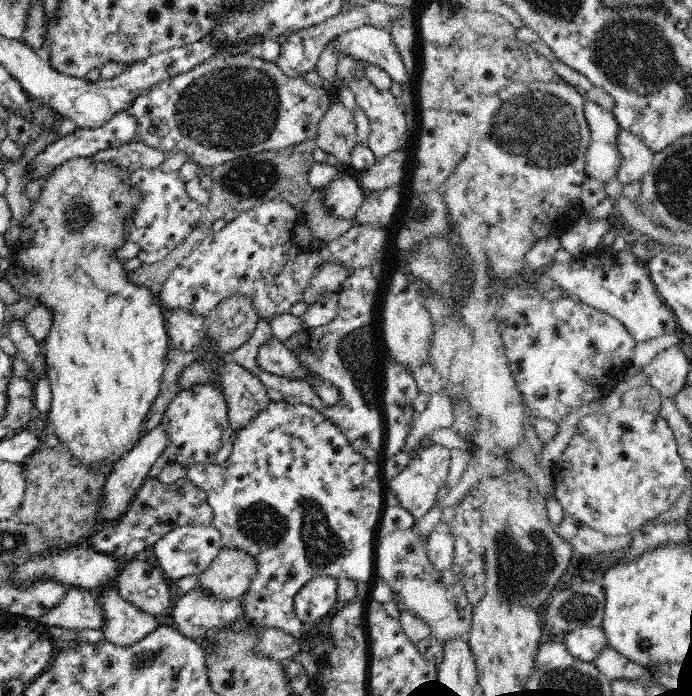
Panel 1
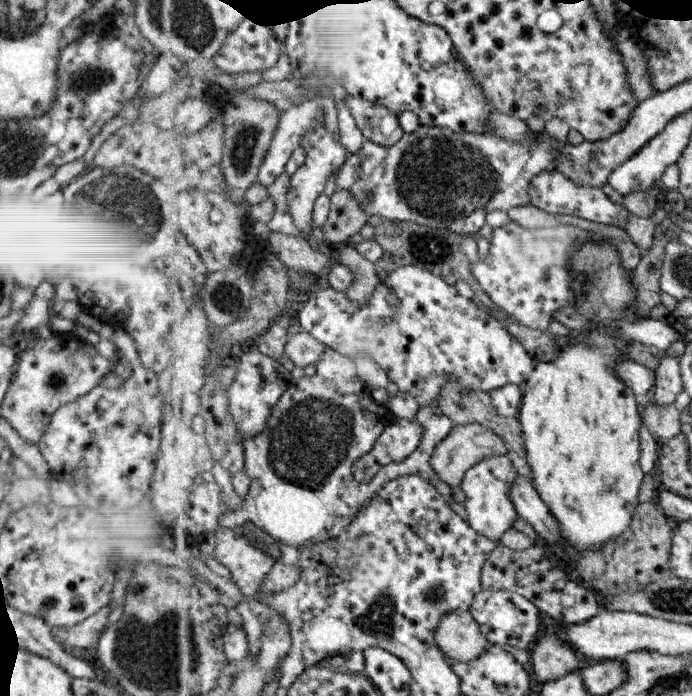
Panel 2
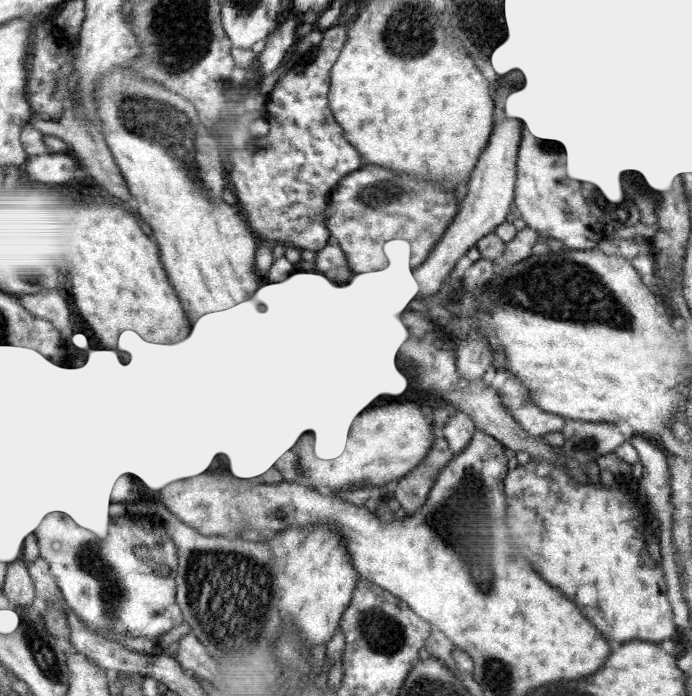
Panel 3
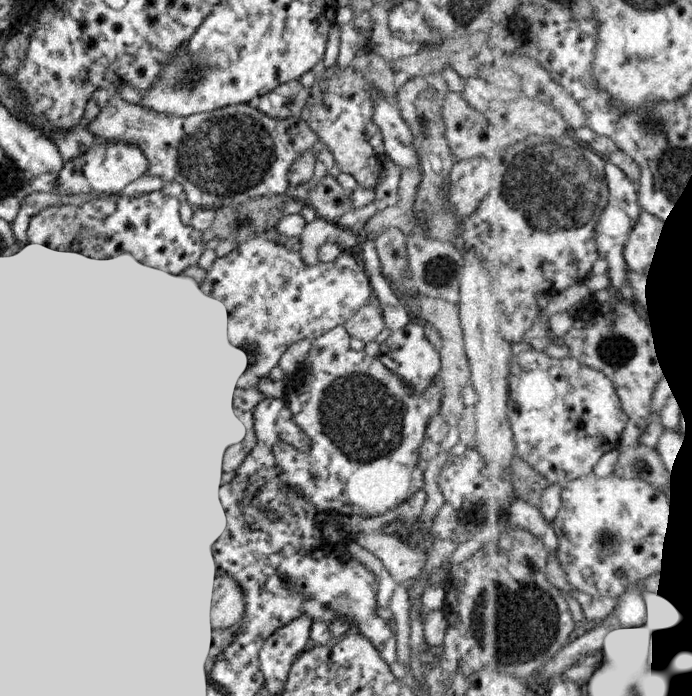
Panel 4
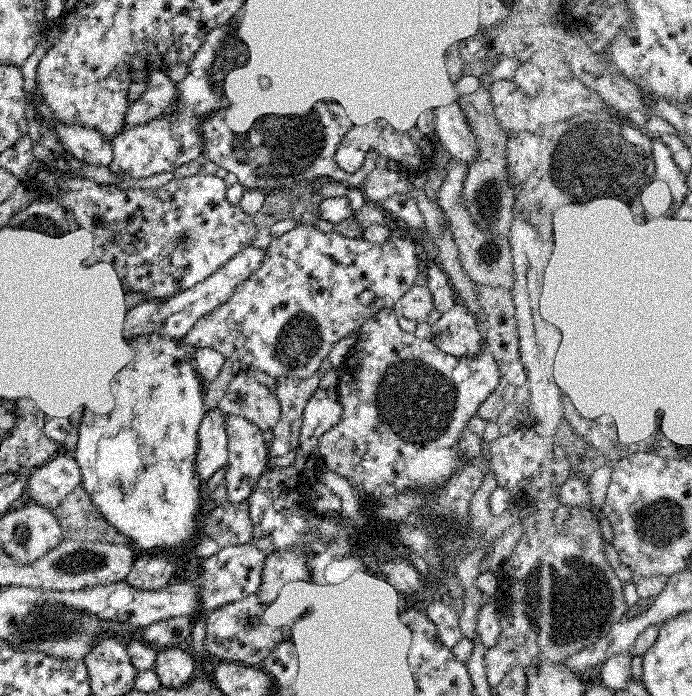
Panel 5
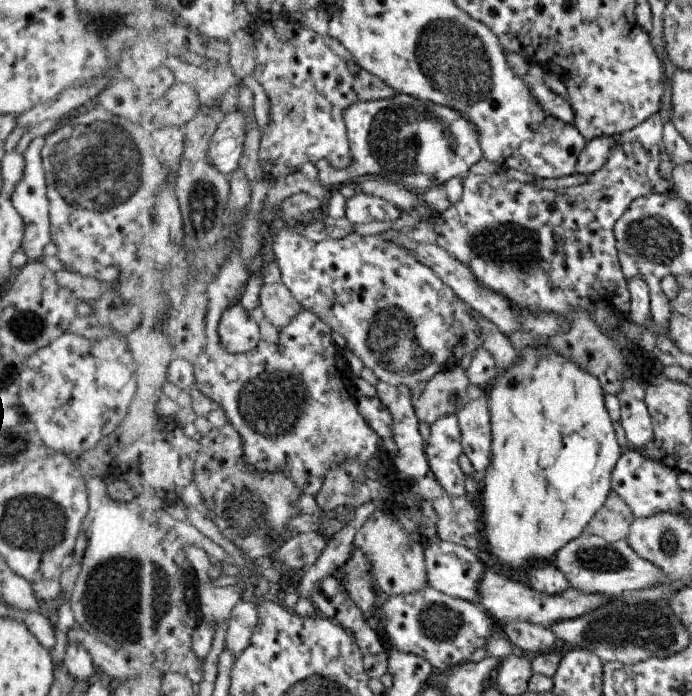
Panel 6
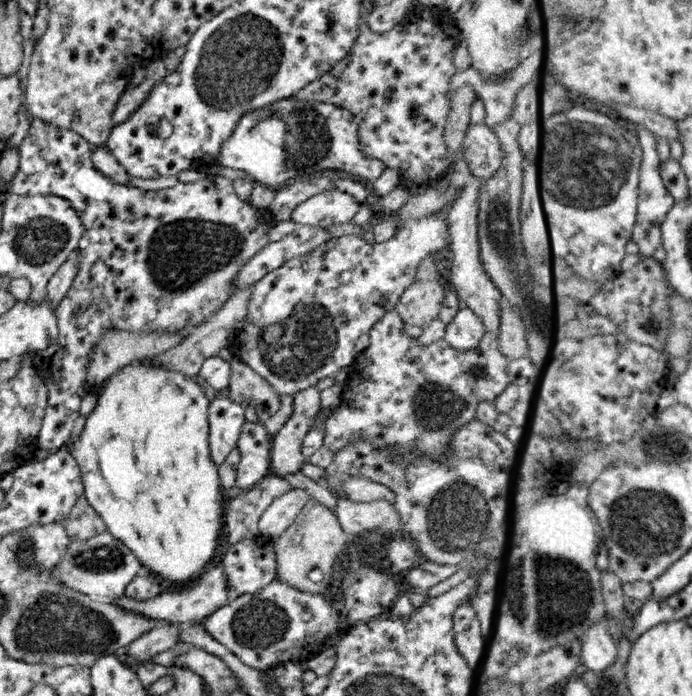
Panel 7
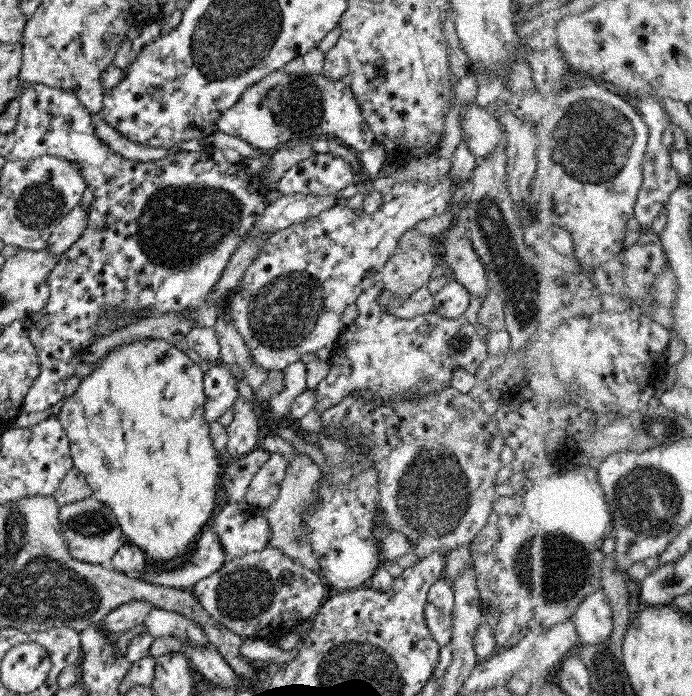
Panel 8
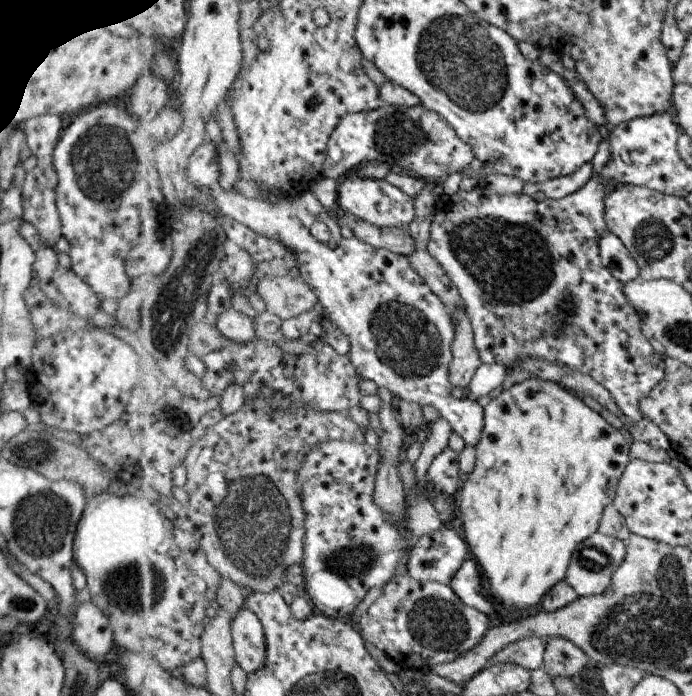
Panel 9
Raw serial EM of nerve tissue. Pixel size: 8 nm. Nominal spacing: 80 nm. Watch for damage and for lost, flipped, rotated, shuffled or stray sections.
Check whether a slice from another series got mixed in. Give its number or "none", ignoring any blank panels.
3

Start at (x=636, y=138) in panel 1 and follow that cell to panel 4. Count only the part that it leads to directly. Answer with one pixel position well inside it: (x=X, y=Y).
(x=643, y=249)

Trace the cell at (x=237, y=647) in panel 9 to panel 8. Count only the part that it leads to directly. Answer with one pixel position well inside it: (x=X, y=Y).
(x=439, y=599)

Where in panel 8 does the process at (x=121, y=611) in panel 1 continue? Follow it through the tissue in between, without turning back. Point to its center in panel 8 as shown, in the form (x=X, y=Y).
(x=171, y=685)

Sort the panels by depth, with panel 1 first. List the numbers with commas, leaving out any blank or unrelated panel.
1, 2, 4, 5, 6, 7, 8, 9

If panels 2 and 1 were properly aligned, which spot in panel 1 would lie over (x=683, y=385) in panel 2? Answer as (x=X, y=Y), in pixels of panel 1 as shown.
(x=0, y=327)

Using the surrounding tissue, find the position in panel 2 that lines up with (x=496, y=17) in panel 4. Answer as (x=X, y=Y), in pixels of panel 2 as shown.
(x=170, y=45)

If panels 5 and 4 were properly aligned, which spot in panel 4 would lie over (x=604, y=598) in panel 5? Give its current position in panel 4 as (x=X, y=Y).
(x=548, y=618)

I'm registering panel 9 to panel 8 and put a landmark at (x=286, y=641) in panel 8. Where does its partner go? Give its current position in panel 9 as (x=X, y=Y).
(x=395, y=671)

